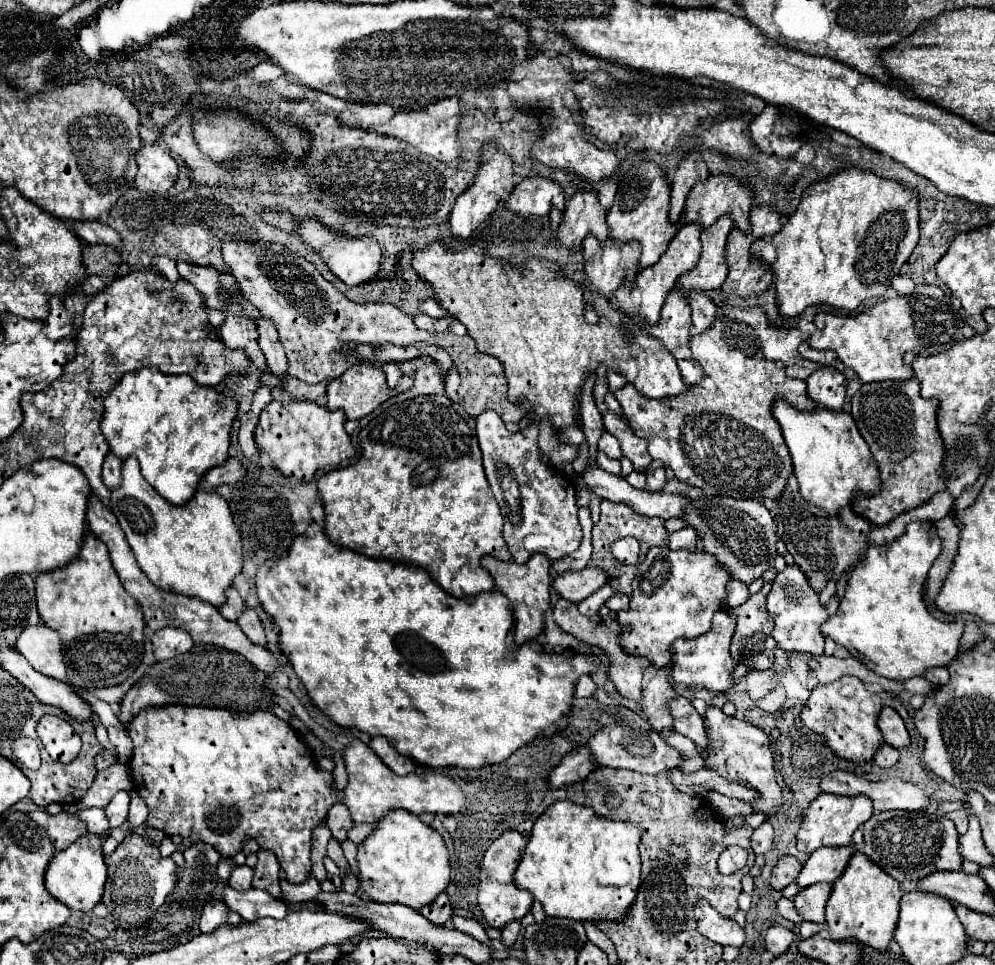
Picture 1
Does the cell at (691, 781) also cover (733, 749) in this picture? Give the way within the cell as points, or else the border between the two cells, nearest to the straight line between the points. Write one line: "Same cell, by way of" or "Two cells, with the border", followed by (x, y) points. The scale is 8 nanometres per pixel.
Two cells, with the border (704, 767), (714, 770), (719, 776), (728, 779), (729, 782), (742, 783), (743, 786), (750, 786), (753, 790), (758, 791), (758, 797), (750, 803)

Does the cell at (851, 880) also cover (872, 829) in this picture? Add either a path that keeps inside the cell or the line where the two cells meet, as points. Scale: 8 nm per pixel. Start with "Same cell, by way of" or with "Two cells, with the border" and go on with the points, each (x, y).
Two cells, with the border (861, 850), (871, 862), (874, 862), (881, 870), (884, 870), (890, 877), (895, 878), (900, 883)

